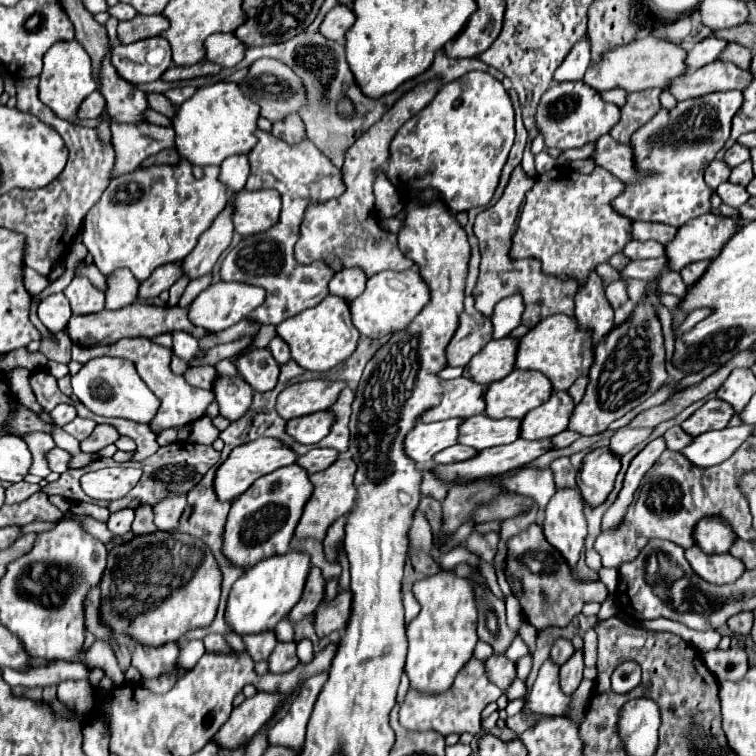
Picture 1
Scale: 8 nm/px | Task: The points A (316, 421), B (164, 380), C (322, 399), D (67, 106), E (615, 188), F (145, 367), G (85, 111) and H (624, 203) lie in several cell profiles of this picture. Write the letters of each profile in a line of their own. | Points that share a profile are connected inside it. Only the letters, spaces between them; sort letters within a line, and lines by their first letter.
A
B F
C
D
E
G
H

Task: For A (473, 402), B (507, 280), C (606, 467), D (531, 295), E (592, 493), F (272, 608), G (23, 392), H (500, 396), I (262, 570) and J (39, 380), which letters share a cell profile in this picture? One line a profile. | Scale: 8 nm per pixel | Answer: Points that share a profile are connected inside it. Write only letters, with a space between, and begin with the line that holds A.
A
B D
C E
F I
G
H
J

